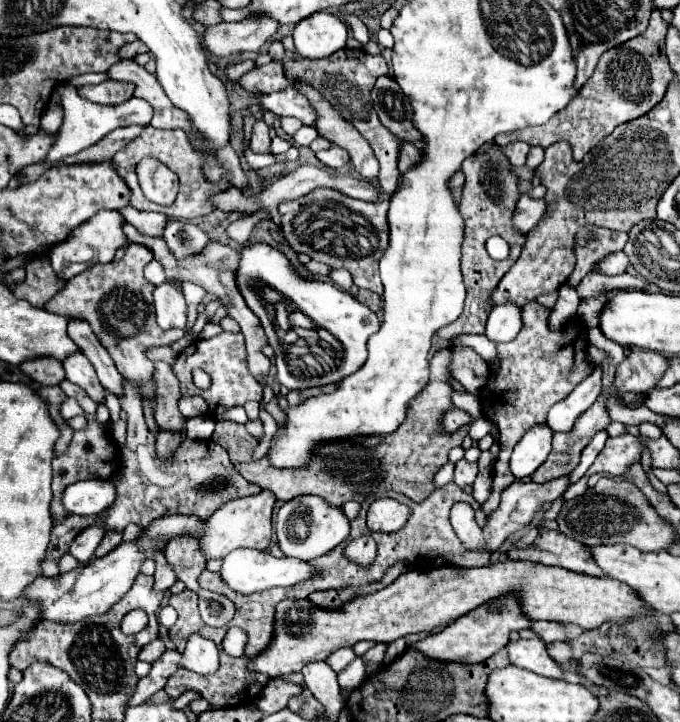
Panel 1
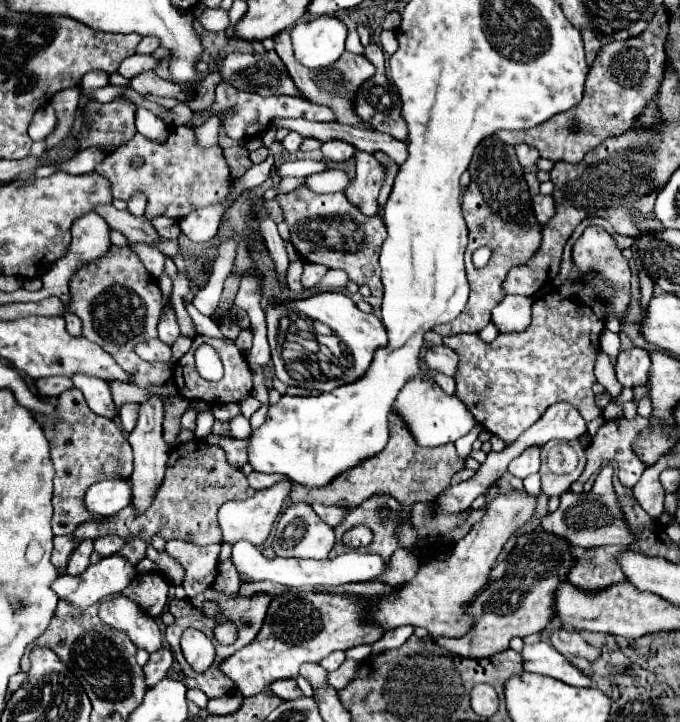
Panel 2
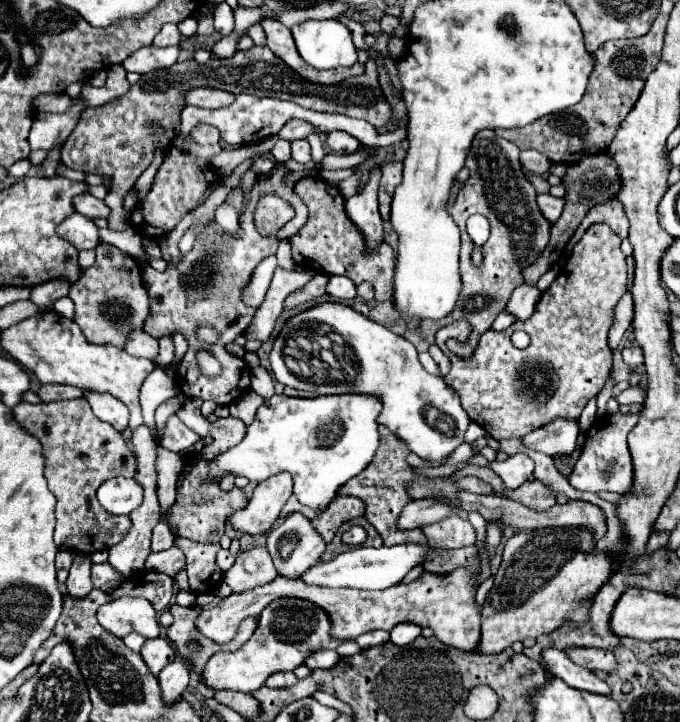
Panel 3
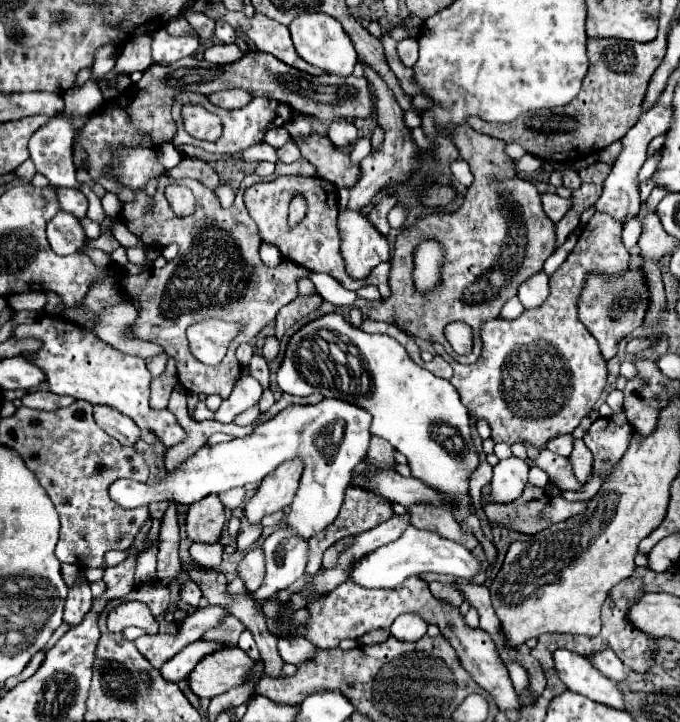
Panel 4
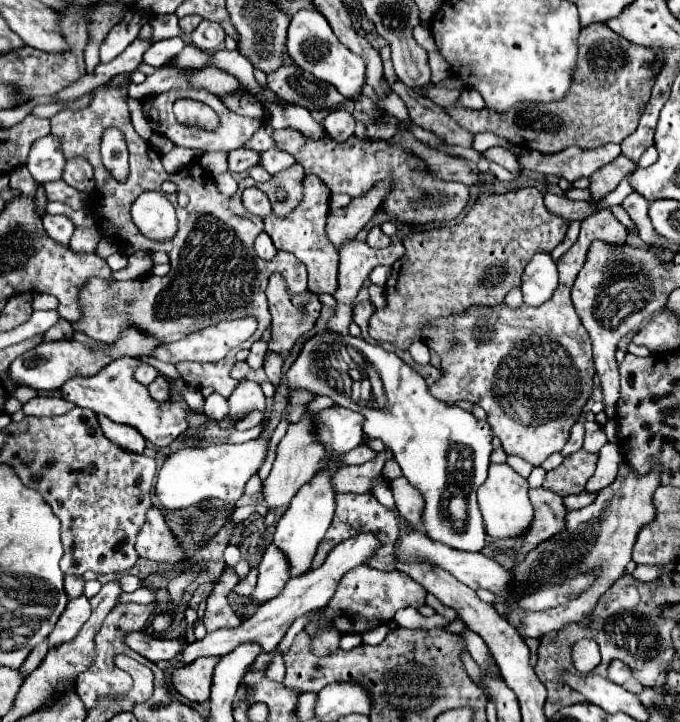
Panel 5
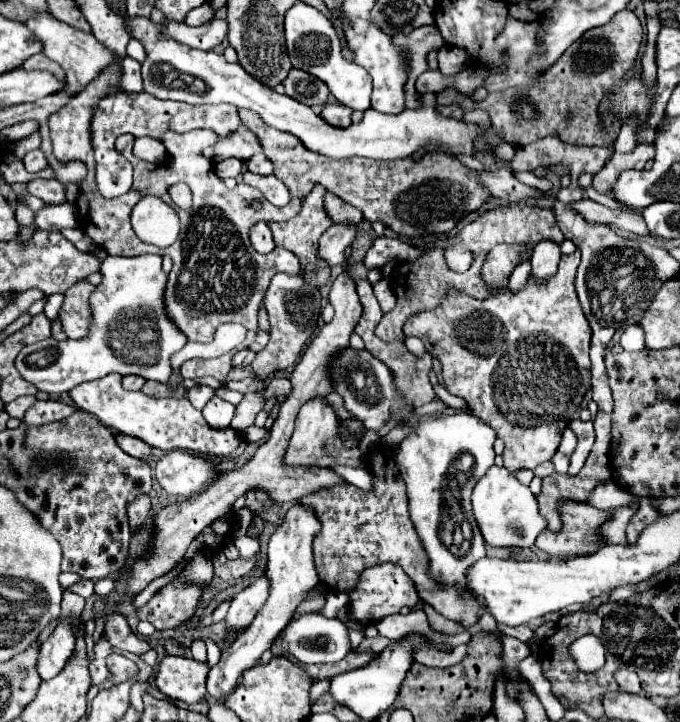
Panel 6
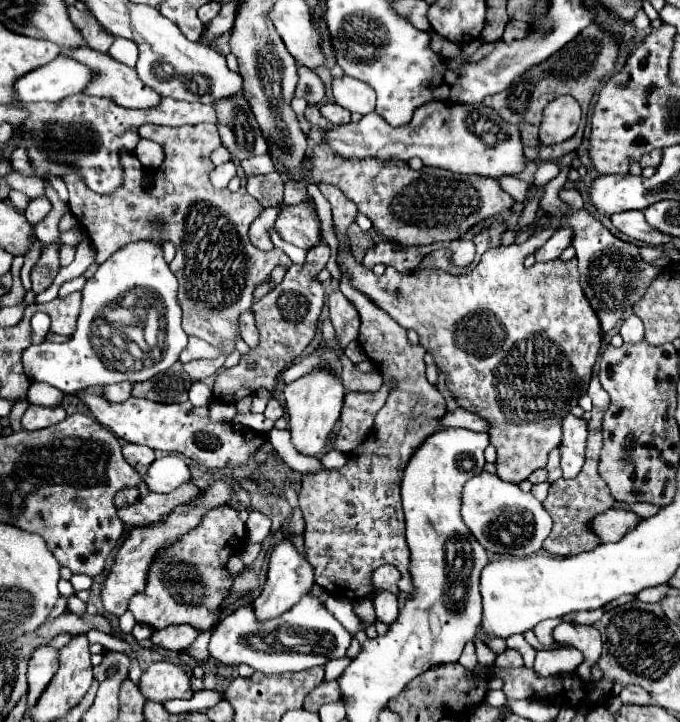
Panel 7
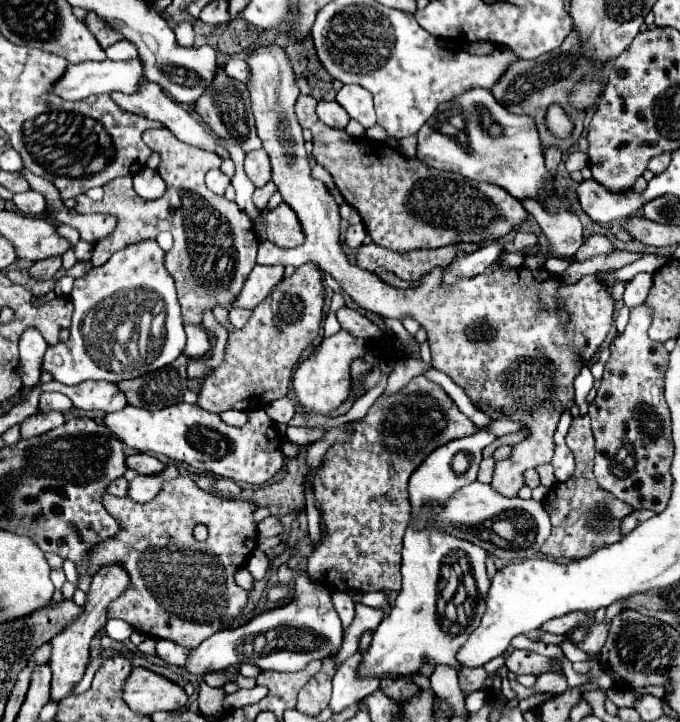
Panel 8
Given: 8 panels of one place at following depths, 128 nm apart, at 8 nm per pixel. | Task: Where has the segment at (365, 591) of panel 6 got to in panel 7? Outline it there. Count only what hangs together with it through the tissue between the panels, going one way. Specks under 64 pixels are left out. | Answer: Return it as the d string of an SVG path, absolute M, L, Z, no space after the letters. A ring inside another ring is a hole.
M386 564L386 566L380 566L376 572L374 572L374 584L376 584L376 592L378 590L390 590L394 594L398 594L398 580L400 580L400 572Z

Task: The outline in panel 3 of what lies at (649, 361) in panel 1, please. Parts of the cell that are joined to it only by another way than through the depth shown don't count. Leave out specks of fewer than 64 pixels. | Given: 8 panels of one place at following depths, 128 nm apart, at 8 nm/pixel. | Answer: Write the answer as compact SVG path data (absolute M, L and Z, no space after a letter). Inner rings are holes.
M638 346L624 348L624 350L622 350L622 356L624 356L624 362L626 362L632 370L636 370L638 366L644 364L644 354L642 354L642 348L638 348Z

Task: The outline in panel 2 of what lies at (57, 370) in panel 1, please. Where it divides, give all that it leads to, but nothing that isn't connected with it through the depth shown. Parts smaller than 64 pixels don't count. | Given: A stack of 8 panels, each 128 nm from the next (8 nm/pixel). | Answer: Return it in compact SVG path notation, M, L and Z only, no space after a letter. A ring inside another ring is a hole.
M66 376L42 378L42 380L36 380L36 386L38 386L40 396L60 396L62 392L66 392L66 390L72 390L72 388L74 388L72 380L70 380L70 378L66 378Z

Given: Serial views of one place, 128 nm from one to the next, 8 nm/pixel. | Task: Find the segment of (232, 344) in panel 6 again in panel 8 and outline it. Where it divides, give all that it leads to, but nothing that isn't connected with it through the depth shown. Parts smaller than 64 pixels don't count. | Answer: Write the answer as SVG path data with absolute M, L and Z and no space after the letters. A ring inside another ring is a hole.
M184 324L184 330L186 330L186 336L188 336L188 344L186 344L186 348L184 348L184 354L186 354L188 358L200 356L200 354L208 352L210 344L208 344L208 336L206 336L206 332L202 330L202 326Z

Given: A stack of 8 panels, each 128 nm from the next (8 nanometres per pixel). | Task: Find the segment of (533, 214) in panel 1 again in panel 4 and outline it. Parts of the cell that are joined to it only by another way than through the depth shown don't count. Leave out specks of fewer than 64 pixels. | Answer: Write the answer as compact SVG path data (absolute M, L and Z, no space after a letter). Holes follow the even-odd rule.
M548 192L542 194L542 204L544 204L544 212L552 222L560 222L564 214L572 208L572 200L564 200L558 194L548 194Z

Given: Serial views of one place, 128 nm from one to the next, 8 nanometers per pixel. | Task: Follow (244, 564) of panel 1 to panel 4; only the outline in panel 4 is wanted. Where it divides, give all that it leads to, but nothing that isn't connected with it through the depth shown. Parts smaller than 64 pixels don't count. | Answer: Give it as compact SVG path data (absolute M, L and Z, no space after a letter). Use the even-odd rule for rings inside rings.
M408 524L404 534L396 542L386 544L370 552L370 556L358 560L358 564L354 564L354 568L350 570L350 580L354 580L356 584L362 584L364 588L394 588L412 574L436 572L436 574L454 576L458 580L472 580L482 570L484 570L482 562L466 546L454 540L442 538L436 532L418 530L412 524Z

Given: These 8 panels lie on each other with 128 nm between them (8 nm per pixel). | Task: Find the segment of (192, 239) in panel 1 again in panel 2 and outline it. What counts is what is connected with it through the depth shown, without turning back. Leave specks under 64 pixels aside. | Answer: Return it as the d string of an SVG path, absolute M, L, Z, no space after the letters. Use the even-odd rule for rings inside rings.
M154 218L152 220L152 226L156 228L156 232L162 236L162 238L170 238L170 240L176 240L180 236L180 226L176 220L170 220L170 218Z

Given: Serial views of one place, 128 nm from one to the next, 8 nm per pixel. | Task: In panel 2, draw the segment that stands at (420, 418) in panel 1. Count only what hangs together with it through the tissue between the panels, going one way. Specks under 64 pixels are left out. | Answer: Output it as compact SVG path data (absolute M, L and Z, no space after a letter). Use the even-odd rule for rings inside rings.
M392 414L390 416L390 442L386 448L360 464L360 468L354 468L350 472L344 472L334 482L330 482L326 488L298 488L298 484L292 484L290 502L320 502L320 504L334 504L334 506L360 506L364 500L368 500L374 494L388 494L396 498L402 508L402 518L410 516L410 510L416 502L432 502L450 486L450 478L466 468L466 460L456 454L454 444L446 444L442 448L418 448L414 444L414 438L402 424L402 418ZM252 472L248 476L248 482L254 490L262 490L262 488L270 488L272 484L276 484L278 480L282 480L284 476L274 476L274 474L260 474L260 472Z

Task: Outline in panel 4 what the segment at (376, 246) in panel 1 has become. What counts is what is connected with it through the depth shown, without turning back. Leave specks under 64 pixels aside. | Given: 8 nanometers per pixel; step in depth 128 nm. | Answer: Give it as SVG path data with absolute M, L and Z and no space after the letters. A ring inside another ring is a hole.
M280 176L274 182L258 182L246 188L244 192L244 204L252 216L252 220L260 228L260 238L278 246L282 256L286 260L294 260L296 264L308 268L310 272L326 272L332 278L336 278L344 288L348 290L358 290L364 284L374 284L378 286L382 298L390 296L390 286L388 286L388 272L390 272L390 262L378 264L366 280L350 280L344 272L342 264L342 254L340 254L340 236L338 236L338 190L334 184L310 176ZM292 196L302 196L306 200L306 216L300 220L298 226L290 228L288 226L289 205Z

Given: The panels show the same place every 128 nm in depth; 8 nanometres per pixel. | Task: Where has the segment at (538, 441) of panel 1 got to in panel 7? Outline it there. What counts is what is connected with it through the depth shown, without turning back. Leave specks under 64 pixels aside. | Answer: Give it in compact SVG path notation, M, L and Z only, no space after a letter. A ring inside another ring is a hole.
M482 472L468 480L462 488L462 520L470 534L492 554L510 556L532 556L542 548L542 542L552 530L552 518L530 492L522 492L516 484L506 484L498 480L496 474Z

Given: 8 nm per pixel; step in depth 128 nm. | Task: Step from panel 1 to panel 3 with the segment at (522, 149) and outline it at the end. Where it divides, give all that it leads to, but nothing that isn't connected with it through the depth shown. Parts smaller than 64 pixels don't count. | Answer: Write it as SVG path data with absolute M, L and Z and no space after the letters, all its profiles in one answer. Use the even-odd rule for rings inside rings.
M522 150L520 152L520 162L526 170L530 170L534 174L546 174L552 166L552 162L544 154L534 152L534 150Z

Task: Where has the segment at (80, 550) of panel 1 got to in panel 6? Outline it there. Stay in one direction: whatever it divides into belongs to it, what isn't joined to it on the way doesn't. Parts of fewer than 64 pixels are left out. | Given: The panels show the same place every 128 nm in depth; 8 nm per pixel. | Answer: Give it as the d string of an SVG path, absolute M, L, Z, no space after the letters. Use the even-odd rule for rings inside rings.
M60 620L58 628L50 634L50 638L42 644L36 670L42 680L54 678L66 664L66 660L72 656L74 650L74 634L70 632L68 620Z

